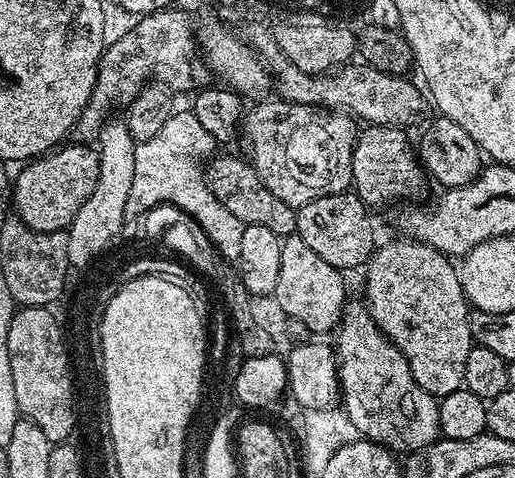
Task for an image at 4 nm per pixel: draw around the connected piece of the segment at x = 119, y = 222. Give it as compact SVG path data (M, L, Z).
M112 118L106 121L96 140L100 176L97 178L92 196L79 208L68 228L69 260L71 267L74 268L91 265L105 249L114 244L113 237L116 231L125 228L125 206L131 197L132 181L135 176L135 154L138 146L123 119Z

